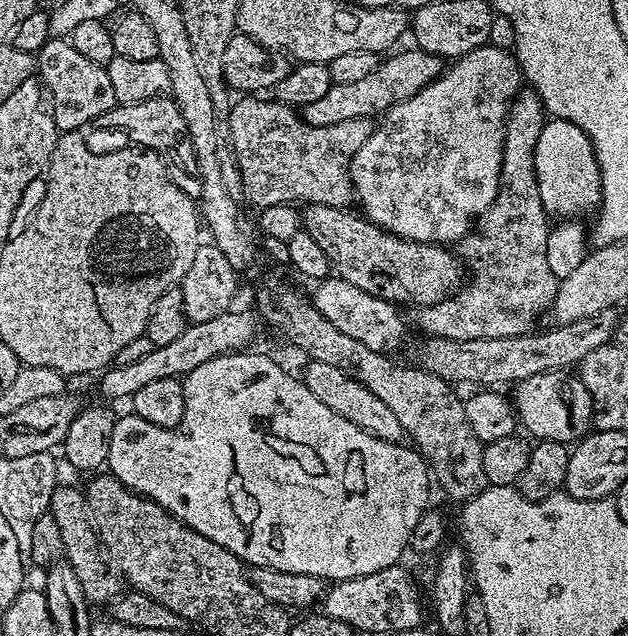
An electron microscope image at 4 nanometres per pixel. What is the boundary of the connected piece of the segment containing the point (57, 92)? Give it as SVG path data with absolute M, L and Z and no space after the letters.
M51 37L34 58L34 70L50 103L52 119L60 132L80 132L93 122L99 123L102 115L118 105L114 87L110 85L107 66L85 60L68 43L67 37Z

